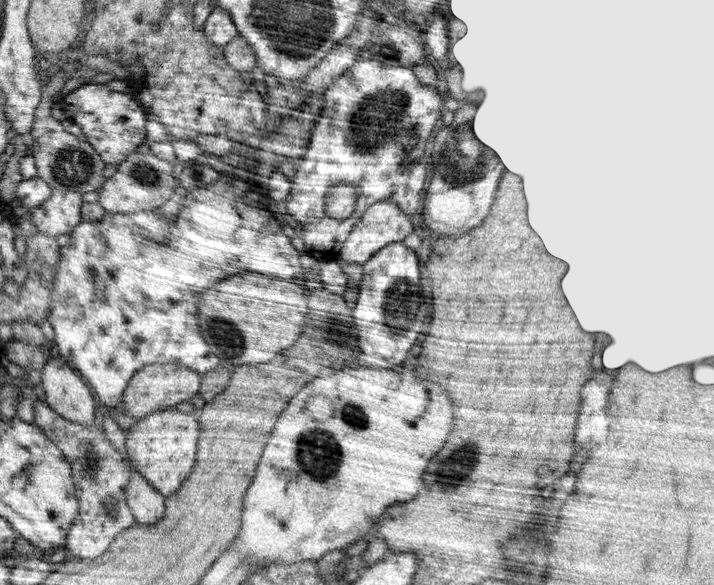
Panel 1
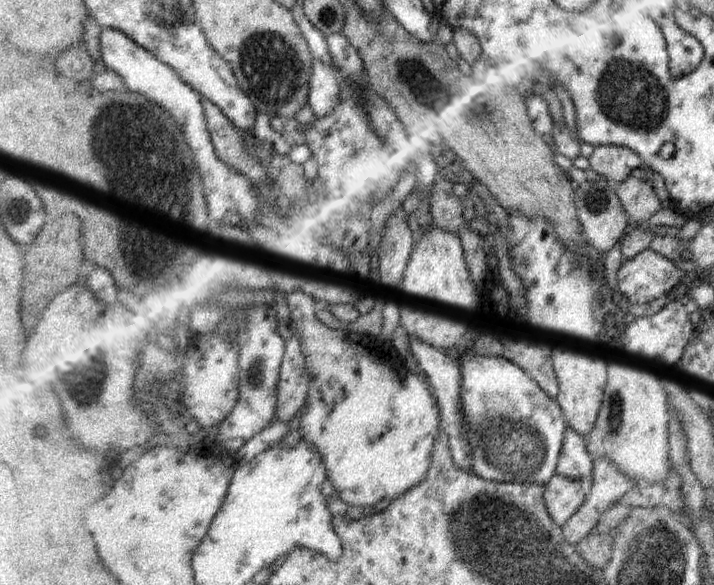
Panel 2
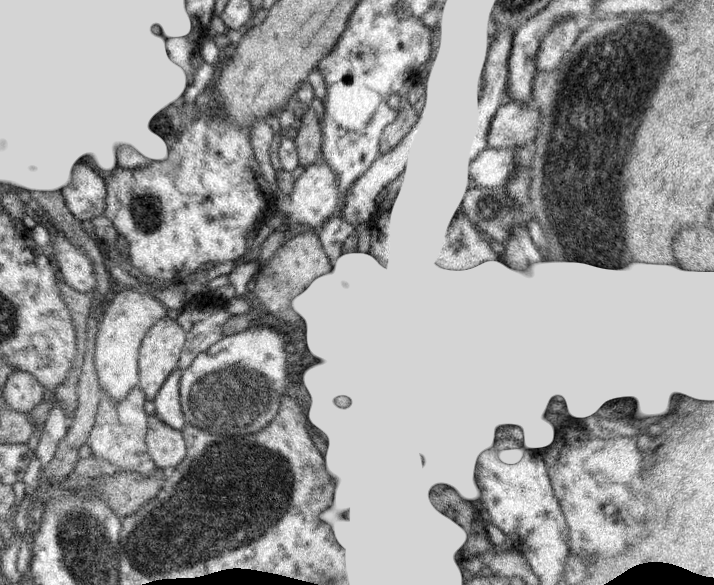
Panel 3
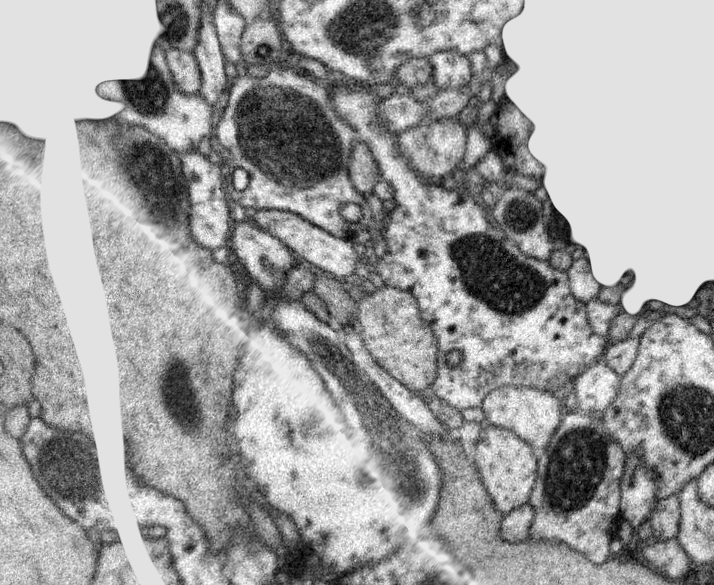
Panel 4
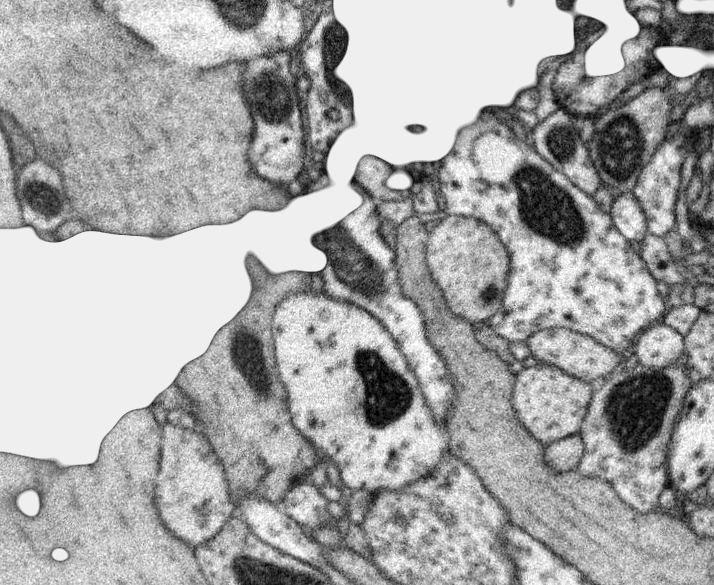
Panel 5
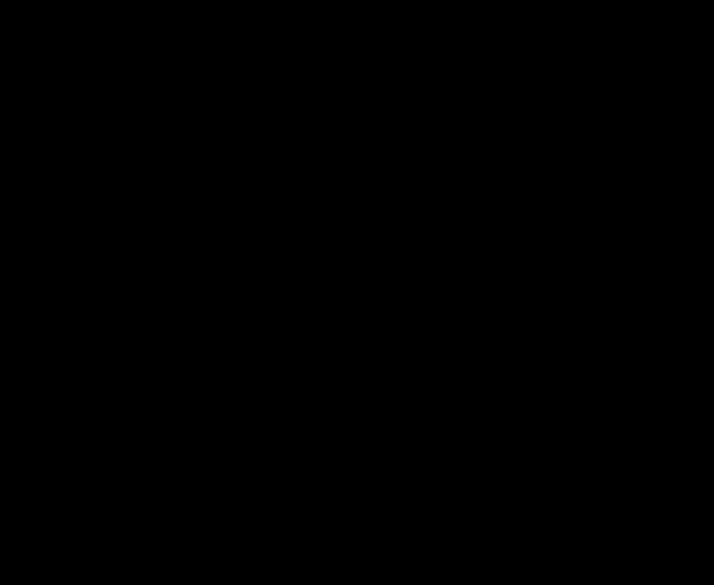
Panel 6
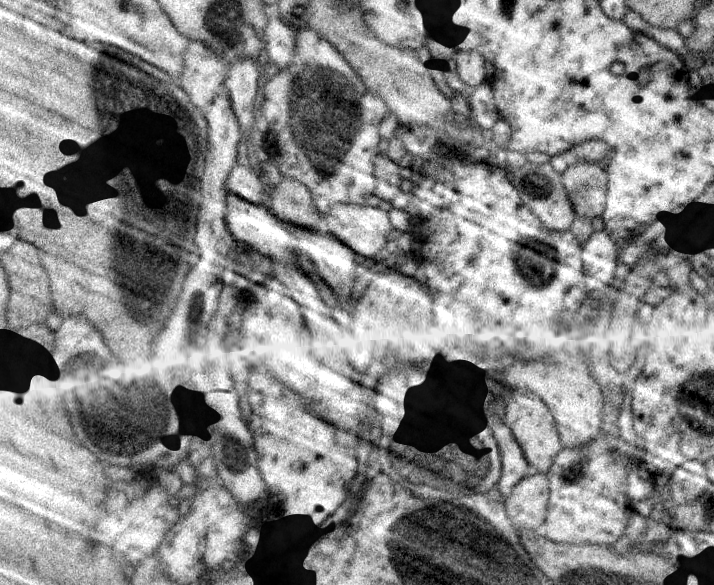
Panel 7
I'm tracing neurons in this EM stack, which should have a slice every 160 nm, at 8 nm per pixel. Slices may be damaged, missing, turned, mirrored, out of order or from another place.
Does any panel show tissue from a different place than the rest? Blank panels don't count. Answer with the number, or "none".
none

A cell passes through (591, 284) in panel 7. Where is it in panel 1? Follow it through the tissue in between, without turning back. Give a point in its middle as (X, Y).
(56, 215)

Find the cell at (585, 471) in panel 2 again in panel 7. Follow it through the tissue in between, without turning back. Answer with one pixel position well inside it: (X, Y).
(516, 467)

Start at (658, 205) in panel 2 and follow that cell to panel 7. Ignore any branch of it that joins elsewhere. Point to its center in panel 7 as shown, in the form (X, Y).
(587, 185)

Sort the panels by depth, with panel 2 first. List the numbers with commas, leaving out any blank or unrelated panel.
2, 3, 7, 4, 5, 1

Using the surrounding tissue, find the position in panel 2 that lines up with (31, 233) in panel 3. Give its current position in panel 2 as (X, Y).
(695, 315)

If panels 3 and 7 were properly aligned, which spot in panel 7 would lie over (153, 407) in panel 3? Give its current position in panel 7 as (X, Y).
(535, 481)

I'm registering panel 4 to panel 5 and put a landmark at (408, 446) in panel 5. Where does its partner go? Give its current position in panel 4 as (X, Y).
(393, 538)

